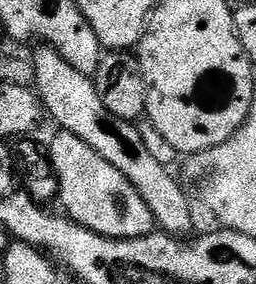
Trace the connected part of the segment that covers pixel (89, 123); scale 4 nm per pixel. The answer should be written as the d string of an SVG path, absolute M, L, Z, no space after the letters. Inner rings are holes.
M36 49L30 55L34 69L34 90L43 105L47 118L57 123L60 131L69 131L78 137L78 141L86 141L98 157L110 161L134 189L138 189L138 197L146 201L152 214L152 222L163 234L173 237L187 236L192 227L192 203L180 183L171 174L169 168L154 161L153 155L146 149L146 141L142 141L142 133L136 123L128 123L125 119L114 117L110 109L102 105L102 97L98 97L96 80L91 75L78 73L70 61L66 61L59 53L51 49Z

